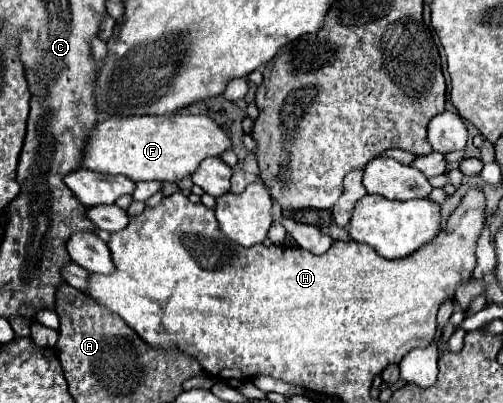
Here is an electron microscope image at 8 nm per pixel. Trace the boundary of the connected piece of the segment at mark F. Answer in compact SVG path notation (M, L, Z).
M109 116L91 130L83 152L83 166L101 174L123 174L133 182L179 182L193 174L201 160L221 156L227 148L231 148L229 138L209 116Z

